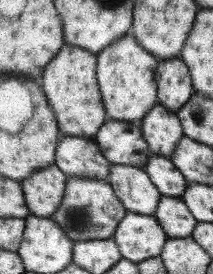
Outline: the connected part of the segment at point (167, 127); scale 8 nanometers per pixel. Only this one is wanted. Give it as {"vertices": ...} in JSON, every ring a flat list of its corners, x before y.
{"vertices":[[155,104,140,120,140,131,149,152,169,158,182,137,182,128,175,113]]}

